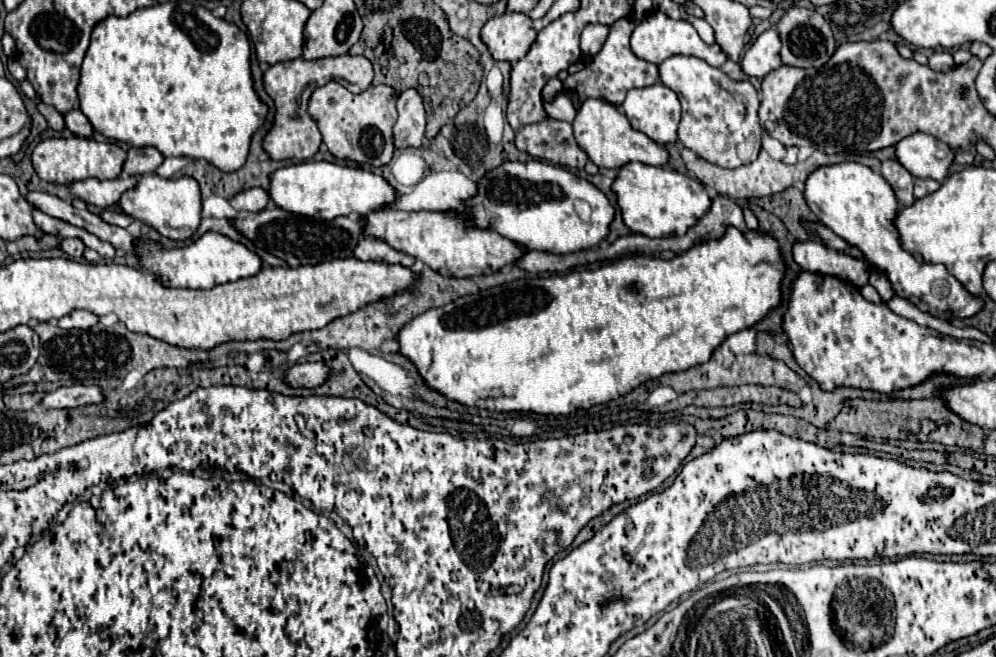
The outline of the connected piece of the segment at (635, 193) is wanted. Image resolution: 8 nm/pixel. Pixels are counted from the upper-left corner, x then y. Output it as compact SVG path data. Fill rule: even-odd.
M639 161L623 165L611 185L617 205L623 215L623 223L633 231L647 237L665 237L665 235L685 235L693 223L709 209L709 195L703 189L701 181L695 177L681 175L667 167L653 167Z

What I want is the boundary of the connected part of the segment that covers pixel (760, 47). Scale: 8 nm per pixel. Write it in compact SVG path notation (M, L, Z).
M771 27L765 33L761 33L753 41L753 45L747 49L743 63L741 63L743 71L749 77L765 77L769 71L783 65L779 57L779 49L781 49L779 33L775 27Z

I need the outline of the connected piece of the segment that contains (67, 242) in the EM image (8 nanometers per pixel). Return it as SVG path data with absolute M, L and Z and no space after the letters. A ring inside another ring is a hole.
M63 239L61 241L61 249L75 261L83 261L83 251L85 251L85 245L81 239Z

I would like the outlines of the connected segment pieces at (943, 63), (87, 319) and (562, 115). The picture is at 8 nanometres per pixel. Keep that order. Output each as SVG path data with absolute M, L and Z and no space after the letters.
M935 51L931 57L929 57L929 63L927 63L933 71L949 71L955 67L953 63L953 57L949 51Z
M73 311L59 319L59 327L61 329L89 329L89 327L97 325L97 319L99 317L89 311Z
M565 93L557 95L551 103L547 103L545 111L549 113L551 119L559 119L559 121L567 121L567 123L571 123L575 119L575 113L577 113L577 109L573 107L571 99Z

